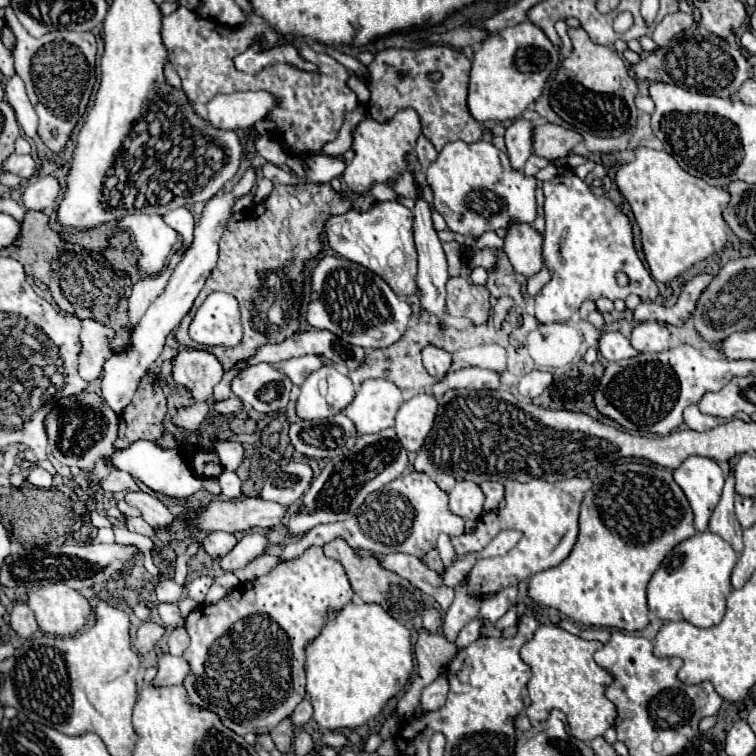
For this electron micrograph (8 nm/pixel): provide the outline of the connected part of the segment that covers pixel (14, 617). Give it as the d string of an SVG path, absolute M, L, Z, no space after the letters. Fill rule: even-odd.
M15 603L9 613L9 625L19 637L31 637L39 627L27 603Z

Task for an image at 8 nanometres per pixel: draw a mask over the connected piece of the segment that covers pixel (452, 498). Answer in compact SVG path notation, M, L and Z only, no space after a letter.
M459 481L449 493L449 511L463 519L477 519L483 513L485 495L473 481Z

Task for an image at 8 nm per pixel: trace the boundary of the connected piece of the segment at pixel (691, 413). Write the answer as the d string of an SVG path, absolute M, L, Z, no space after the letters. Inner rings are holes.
M689 405L683 415L685 415L685 425L687 425L689 429L693 429L693 431L707 431L707 429L719 425L719 419L717 419L717 417L699 413L697 405Z

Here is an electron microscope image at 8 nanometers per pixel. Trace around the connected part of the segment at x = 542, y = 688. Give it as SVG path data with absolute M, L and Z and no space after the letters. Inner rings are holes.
M541 625L521 647L521 659L531 667L531 679L527 683L531 705L525 711L527 717L531 721L543 721L551 709L561 709L567 715L571 735L585 743L613 727L617 711L605 697L605 687L613 677L593 661L593 653L601 647L599 641L579 639L559 625Z

